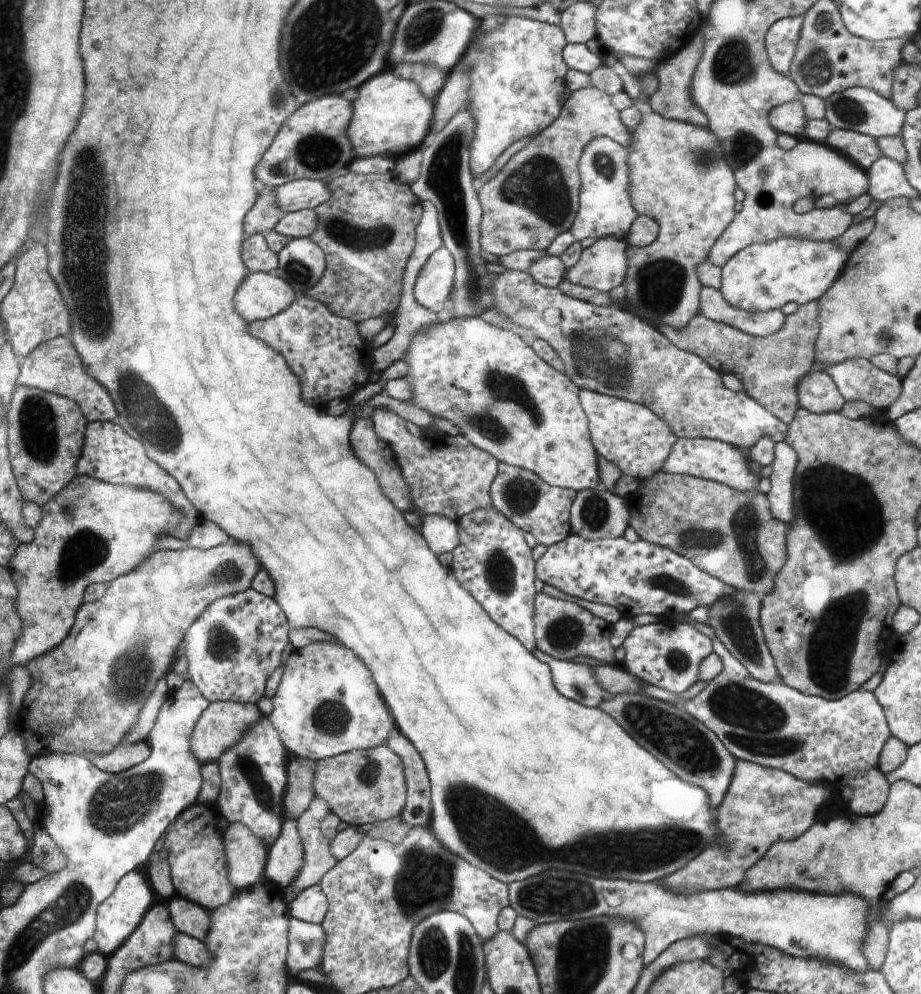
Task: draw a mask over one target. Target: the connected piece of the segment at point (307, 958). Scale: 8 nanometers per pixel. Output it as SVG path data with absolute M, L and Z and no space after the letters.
M296 918L289 926L288 977L297 978L303 971L320 968L326 932L322 924L302 922Z

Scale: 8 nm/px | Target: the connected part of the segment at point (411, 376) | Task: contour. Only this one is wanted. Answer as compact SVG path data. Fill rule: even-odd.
M441 315L441 320L438 321L438 324L432 324L422 334L416 334L416 338L412 340L410 350L408 350L404 361L408 363L409 367L408 374L404 376L404 380L410 382L410 386L412 386L410 390L414 392L412 404L428 412L434 418L442 418L459 426L460 435L466 436L470 440L470 444L476 445L477 448L488 452L490 456L496 457L500 463L536 473L542 481L553 487L573 489L576 493L585 489L597 489L600 487L600 461L598 460L597 450L594 449L592 438L590 437L589 418L586 417L584 410L581 408L580 390L564 374L556 372L544 360L540 360L534 354L534 350L520 338L519 332L515 330L503 330L497 326L488 324L478 316L466 316L466 318L458 318L456 316L454 318L454 316Z

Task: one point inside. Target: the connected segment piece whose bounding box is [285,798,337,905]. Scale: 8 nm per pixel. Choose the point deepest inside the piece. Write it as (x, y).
(318, 860)

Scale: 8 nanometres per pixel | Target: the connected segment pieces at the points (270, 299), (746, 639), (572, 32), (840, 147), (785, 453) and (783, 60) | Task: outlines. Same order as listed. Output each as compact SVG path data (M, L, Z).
M254 272L245 280L238 288L238 296L234 296L234 308L249 324L278 315L296 299L297 294L288 282L276 274Z
M734 588L730 596L724 596L708 608L708 626L714 629L716 638L732 653L748 673L762 683L780 682L778 670L768 642L765 641L764 628L761 625L761 597L756 592Z
M588 1L575 2L560 12L559 27L565 32L565 40L569 43L586 43L596 38L594 24L596 7Z
M833 129L824 140L824 144L830 144L830 148L842 152L844 156L862 156L864 152L864 162L854 162L854 165L866 171L883 156L876 139L855 131Z
M782 441L774 445L774 458L769 465L771 468L769 480L772 488L766 496L774 518L788 525L794 520L792 518L794 516L792 480L794 480L796 462L798 462L798 456L786 442Z
M785 17L768 28L764 44L770 66L775 72L788 76L792 71L803 27L803 17Z

